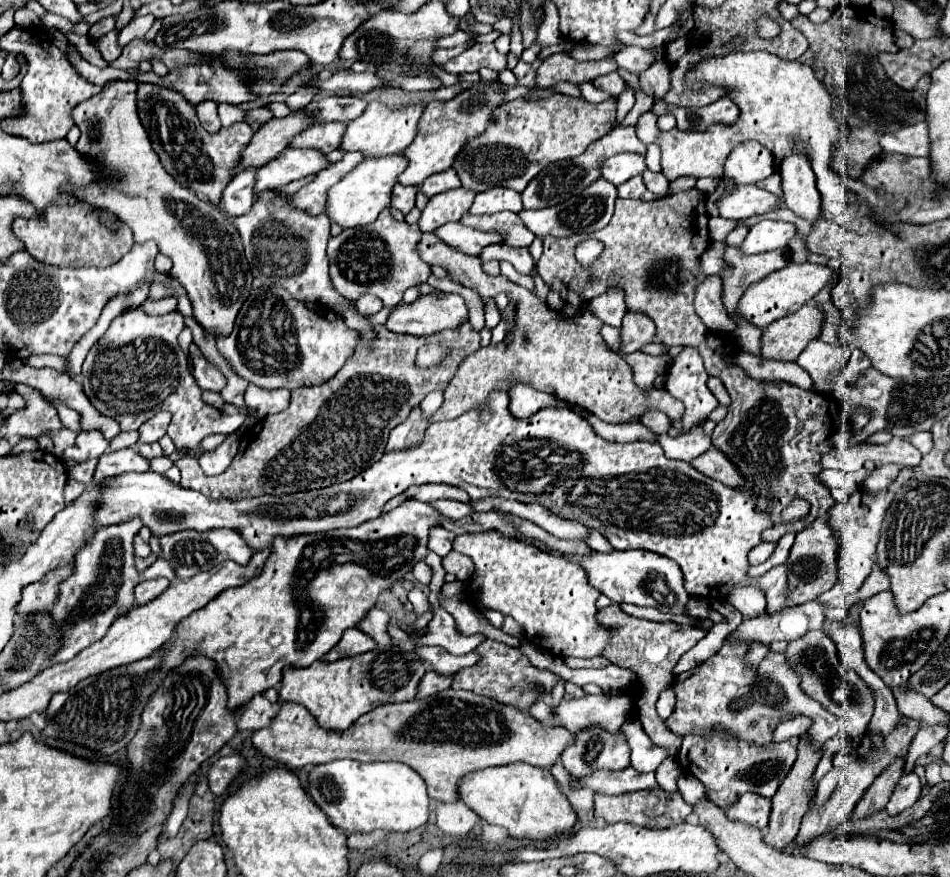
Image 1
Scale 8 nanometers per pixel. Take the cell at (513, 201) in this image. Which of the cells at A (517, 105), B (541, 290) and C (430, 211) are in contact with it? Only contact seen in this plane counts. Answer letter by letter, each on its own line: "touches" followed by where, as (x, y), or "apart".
A: touches (499, 186)
B: apart
C: touches (472, 203)

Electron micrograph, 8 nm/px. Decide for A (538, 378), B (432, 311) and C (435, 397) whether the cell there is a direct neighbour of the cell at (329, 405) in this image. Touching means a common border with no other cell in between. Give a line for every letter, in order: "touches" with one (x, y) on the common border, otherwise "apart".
A: touches (458, 367)
B: touches (422, 335)
C: touches (430, 392)

